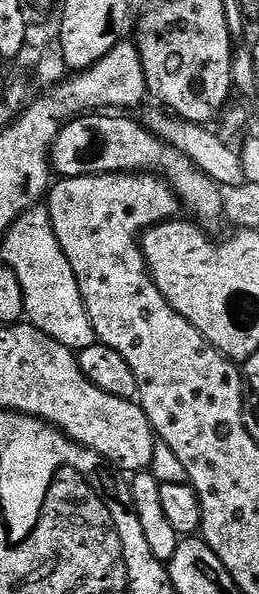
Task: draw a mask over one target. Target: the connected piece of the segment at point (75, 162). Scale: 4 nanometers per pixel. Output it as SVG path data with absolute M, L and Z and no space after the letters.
M95 111L89 115L69 121L55 139L50 149L50 163L59 178L83 177L89 173L157 173L165 177L179 202L187 209L191 218L199 222L222 221L221 189L208 175L192 161L181 154L176 147L164 142L150 132L145 124L137 125L126 115L103 115Z

